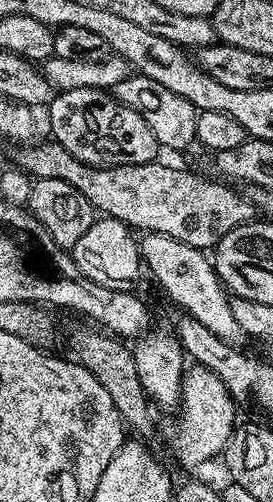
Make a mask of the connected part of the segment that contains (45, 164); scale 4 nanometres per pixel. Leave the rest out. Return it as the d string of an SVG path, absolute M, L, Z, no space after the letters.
M40 141L18 148L21 150L17 153L16 164L30 178L63 179L71 183L71 187L83 191L98 214L114 217L116 221L122 221L130 229L142 234L167 235L179 243L209 251L216 247L223 235L227 235L227 231L235 231L235 227L254 220L252 203L240 192L236 193L233 190L236 188L224 180L211 181L207 177L199 177L185 169L176 169L173 165L161 165L157 161L96 169L93 165L75 159L71 151L56 141Z

